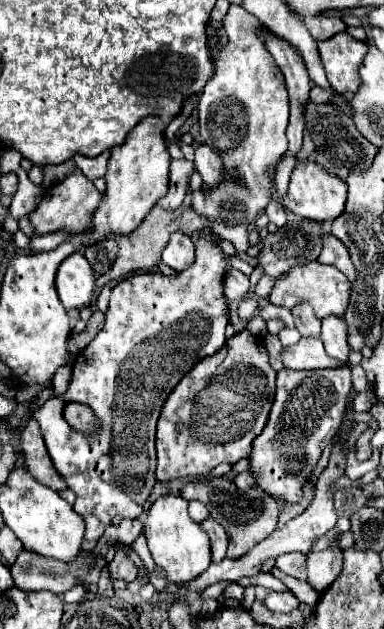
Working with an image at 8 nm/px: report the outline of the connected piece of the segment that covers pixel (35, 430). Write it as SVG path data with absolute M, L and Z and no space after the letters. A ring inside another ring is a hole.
M33 418L23 428L19 440L21 440L19 454L23 456L23 462L25 462L27 470L31 472L31 476L37 482L41 482L43 486L49 486L51 490L59 492L59 490L67 488L67 484L63 482L63 478L53 468L53 462L51 462L51 458L47 454L47 448L45 448L39 424Z

